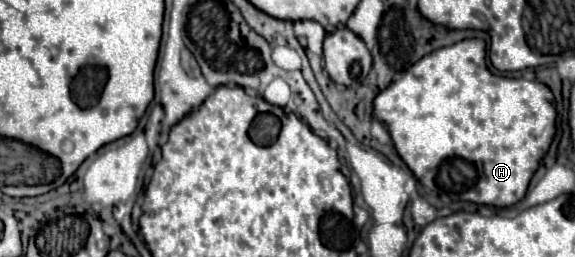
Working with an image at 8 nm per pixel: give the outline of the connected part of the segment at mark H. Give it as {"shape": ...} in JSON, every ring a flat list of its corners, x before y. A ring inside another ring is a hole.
{"shape":[[464,39,450,47,432,51,430,55,426,55,426,59,420,59,398,81,394,81,388,89,384,89,374,101,374,117,380,119,388,127,388,131,392,135,392,143,396,143,398,155,404,159,404,163,410,167,410,171,416,175,416,179,426,189,430,189,438,195,448,195,450,199,462,199,462,201,472,201,472,203,480,203,480,205,508,207,508,205,518,203,526,195,526,189,528,189,528,183,530,183,534,171,540,167,540,161,544,159,546,151,552,145,552,139,556,135,556,107,552,101,554,101,554,95,552,95,550,87,540,81,494,75,486,65,486,43,482,39]]}

